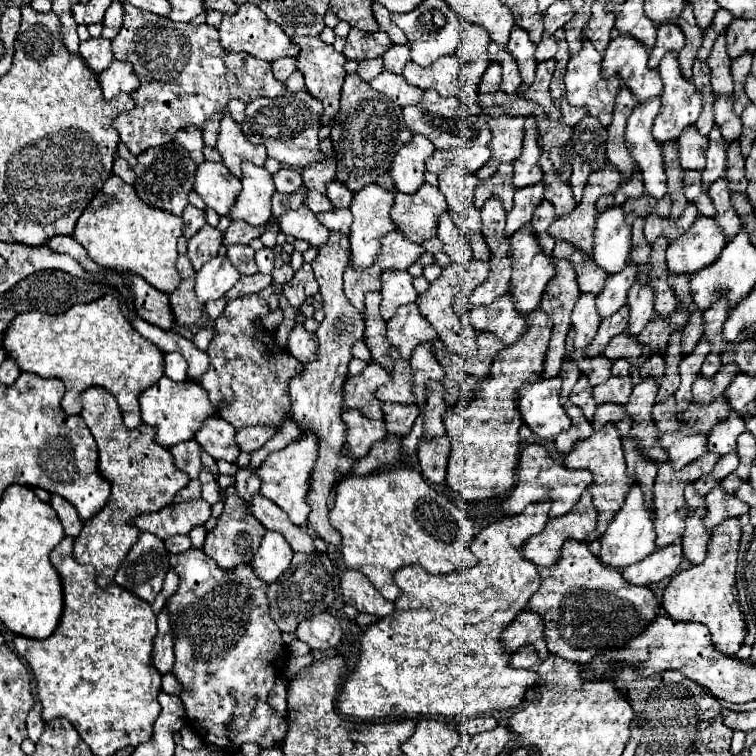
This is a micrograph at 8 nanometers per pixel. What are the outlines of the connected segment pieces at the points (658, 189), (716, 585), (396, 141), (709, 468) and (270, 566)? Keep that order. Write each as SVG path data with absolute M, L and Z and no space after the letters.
M660 99L638 103L626 127L626 147L644 177L644 193L662 199L666 195L666 173L662 167L662 145L654 143L652 123L658 115Z
M726 519L726 523L720 523L712 531L704 563L680 571L670 581L670 585L662 595L662 607L668 617L676 621L698 621L706 625L712 635L712 645L724 655L734 655L742 647L744 637L748 633L738 599L734 599L734 595L738 595L734 575L738 545L740 545L740 521Z
M354 73L344 79L340 111L334 115L330 139L336 157L336 181L346 185L356 195L366 185L376 183L376 179L390 169L398 149L410 143L412 133L402 121L402 109Z
M704 453L700 459L694 463L686 465L680 471L674 471L668 463L662 463L658 467L656 483L654 483L654 529L656 529L656 547L666 547L682 537L682 527L684 527L684 515L686 515L686 503L684 503L684 487L698 481L704 475L710 475L714 471L714 465L720 457L714 453Z
M266 531L258 551L250 561L250 567L260 581L270 585L288 569L292 555L294 553L290 551L290 545L286 543L286 539L282 539L282 535Z

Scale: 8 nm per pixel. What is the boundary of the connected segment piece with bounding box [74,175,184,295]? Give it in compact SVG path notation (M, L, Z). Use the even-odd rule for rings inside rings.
M112 175L78 219L74 239L100 267L136 273L154 289L170 295L178 287L178 271L174 261L178 259L176 243L182 235L182 229L182 217L166 215L166 211L154 211L152 207L146 207L134 195L132 185L126 185L120 177Z

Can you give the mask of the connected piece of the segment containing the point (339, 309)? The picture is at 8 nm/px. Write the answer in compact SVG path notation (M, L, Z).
M330 233L327 243L320 248L314 261L311 263L314 277L320 285L320 293L324 297L324 321L316 331L319 341L318 359L314 363L301 363L303 369L300 375L292 378L289 383L289 396L292 399L292 413L300 429L306 433L314 433L318 437L318 457L310 473L310 491L306 501L310 505L310 525L314 531L330 545L338 547L340 535L328 521L330 491L334 489L332 483L342 473L348 473L354 465L354 459L342 455L342 443L346 439L346 427L342 423L342 385L348 375L348 361L350 349L354 341L362 339L362 315L358 309L350 305L343 289L343 275L349 263L350 240L348 235Z

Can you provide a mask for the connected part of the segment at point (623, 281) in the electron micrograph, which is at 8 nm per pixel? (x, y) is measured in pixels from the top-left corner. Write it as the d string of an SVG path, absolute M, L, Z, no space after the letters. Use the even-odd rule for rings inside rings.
M628 263L626 269L622 269L618 275L610 275L606 279L606 287L604 287L602 295L598 295L598 299L596 299L596 309L602 319L612 317L626 303L626 295L630 291L630 287L634 285L634 281L636 281L634 263Z

